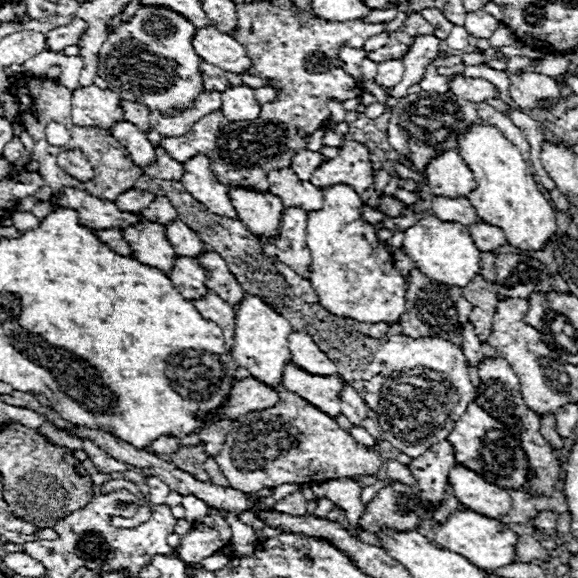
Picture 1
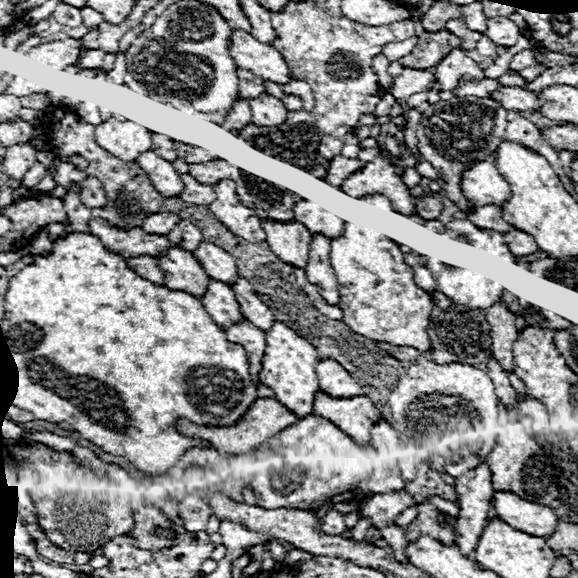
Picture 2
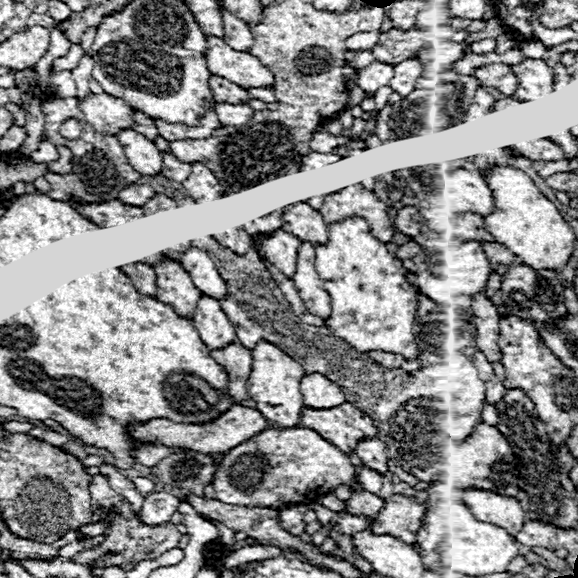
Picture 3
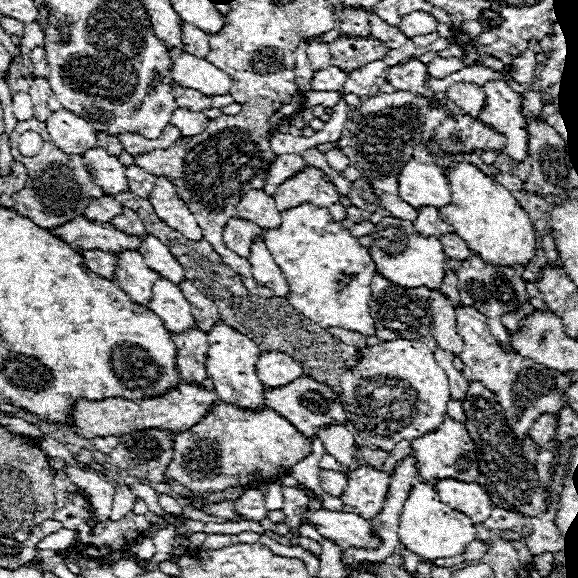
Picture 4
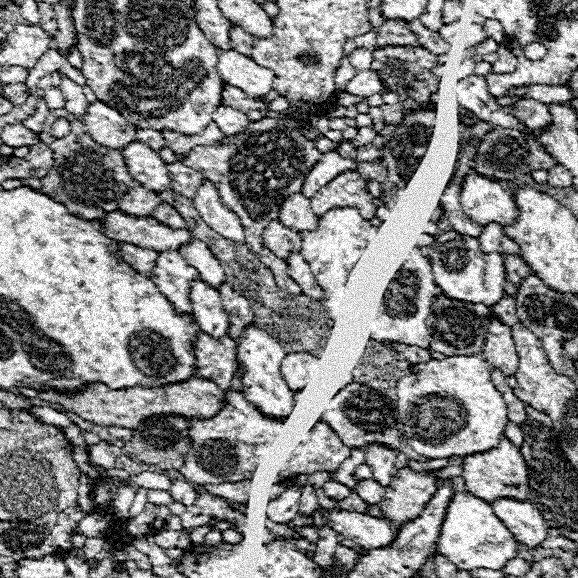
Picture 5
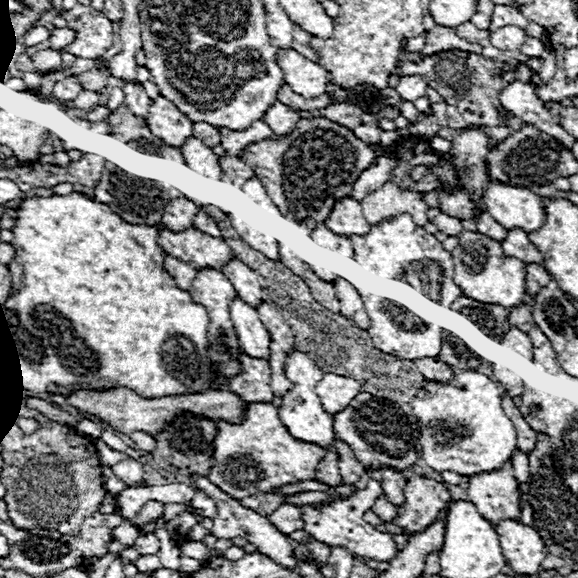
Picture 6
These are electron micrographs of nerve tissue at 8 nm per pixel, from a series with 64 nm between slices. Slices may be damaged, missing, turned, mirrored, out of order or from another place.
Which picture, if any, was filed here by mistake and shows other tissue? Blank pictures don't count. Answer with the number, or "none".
none

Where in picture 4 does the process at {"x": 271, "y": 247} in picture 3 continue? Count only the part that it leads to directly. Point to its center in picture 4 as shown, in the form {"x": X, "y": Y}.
{"x": 239, "y": 235}

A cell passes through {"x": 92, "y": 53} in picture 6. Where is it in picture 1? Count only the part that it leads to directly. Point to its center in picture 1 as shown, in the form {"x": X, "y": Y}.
{"x": 16, "y": 49}

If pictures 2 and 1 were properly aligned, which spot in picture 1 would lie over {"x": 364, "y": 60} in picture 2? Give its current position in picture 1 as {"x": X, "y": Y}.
{"x": 338, "y": 55}

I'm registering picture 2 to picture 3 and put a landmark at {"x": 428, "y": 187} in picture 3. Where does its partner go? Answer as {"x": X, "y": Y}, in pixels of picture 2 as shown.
{"x": 450, "y": 171}

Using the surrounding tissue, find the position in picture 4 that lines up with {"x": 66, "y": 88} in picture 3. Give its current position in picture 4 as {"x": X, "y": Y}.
{"x": 23, "y": 103}

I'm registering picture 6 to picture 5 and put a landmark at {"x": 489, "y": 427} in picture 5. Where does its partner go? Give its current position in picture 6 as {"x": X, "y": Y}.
{"x": 493, "y": 441}

